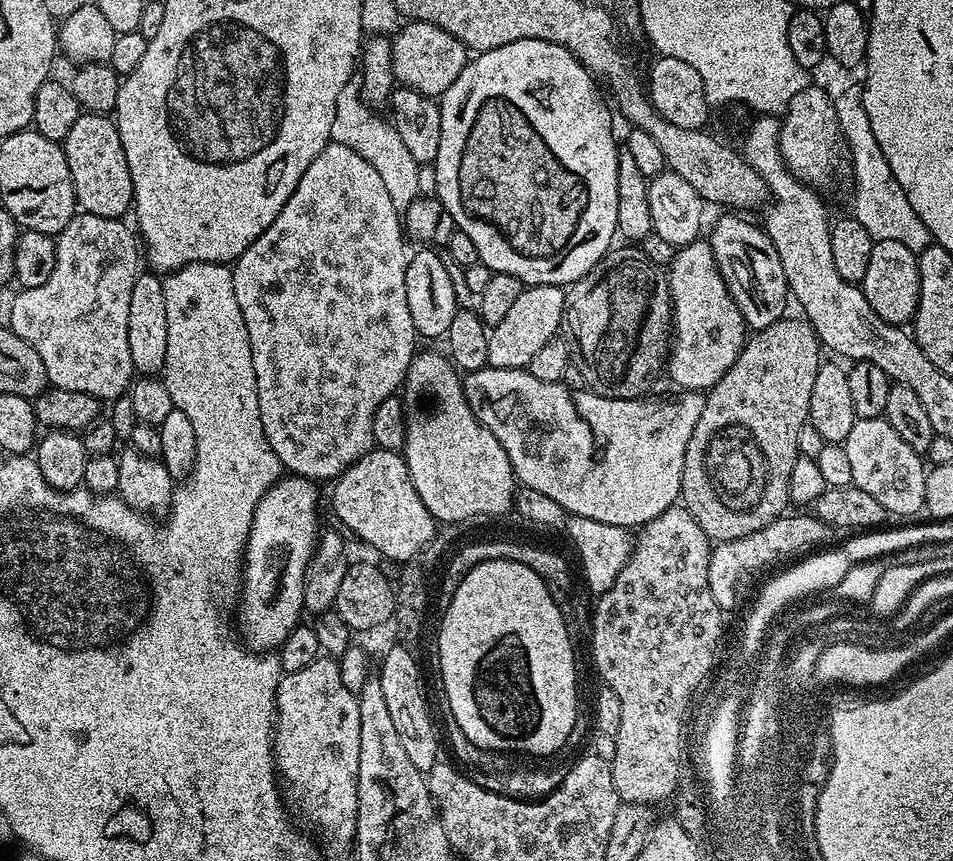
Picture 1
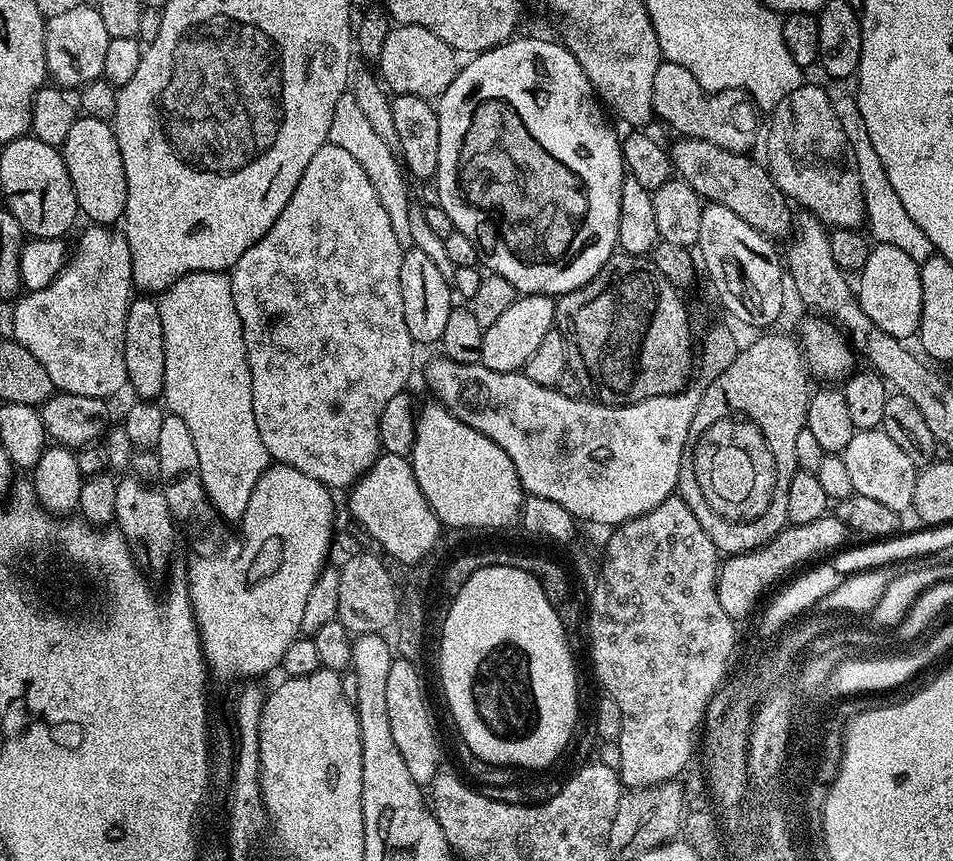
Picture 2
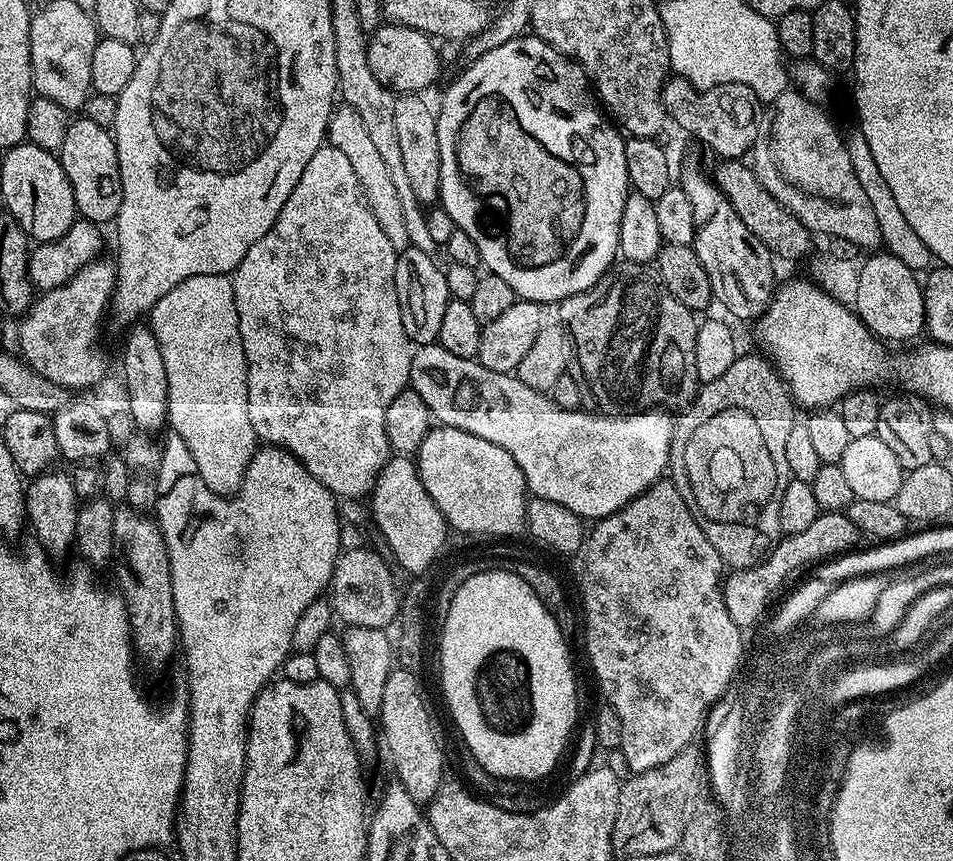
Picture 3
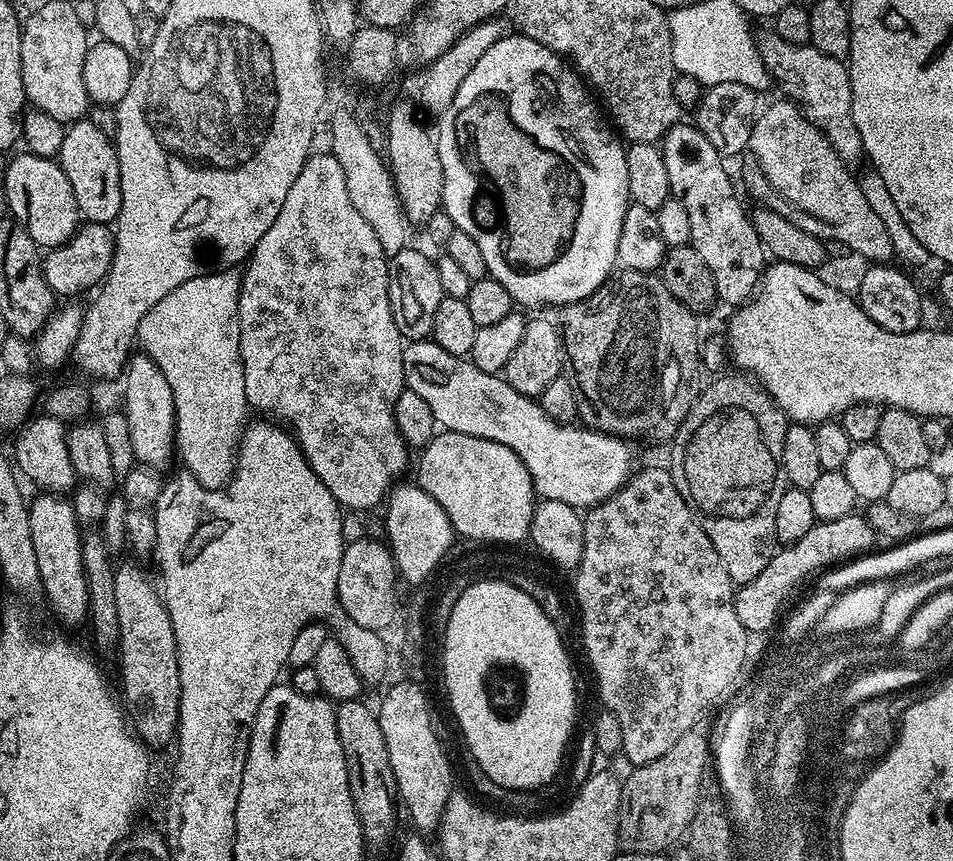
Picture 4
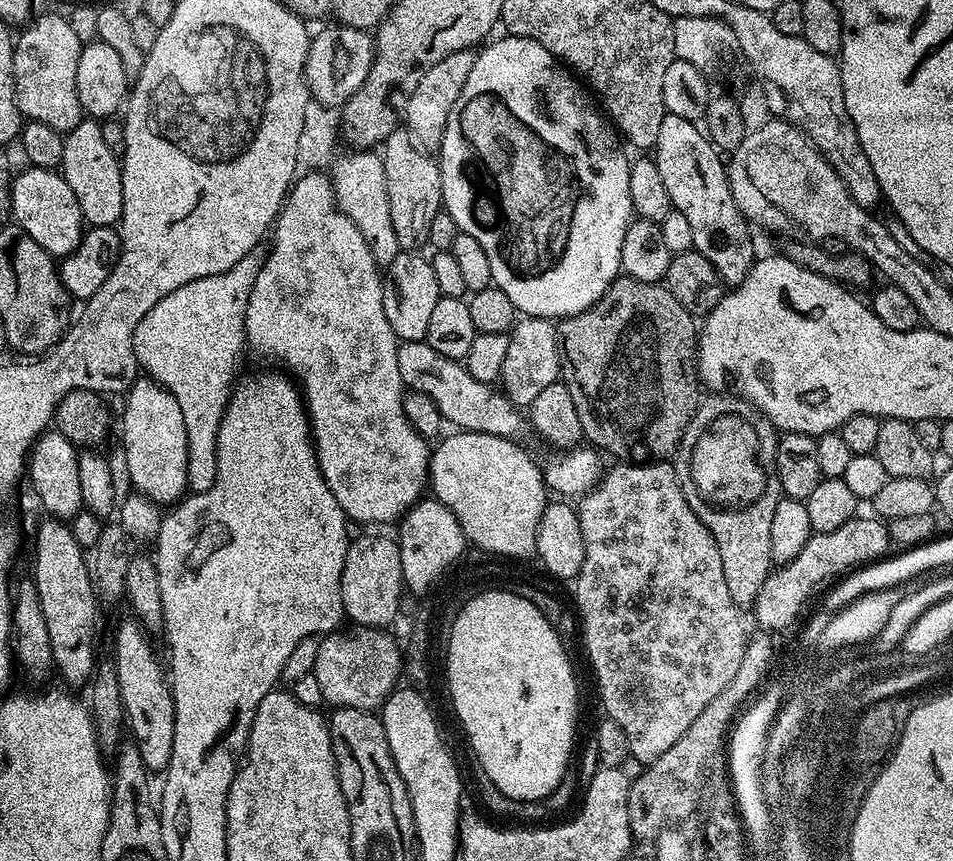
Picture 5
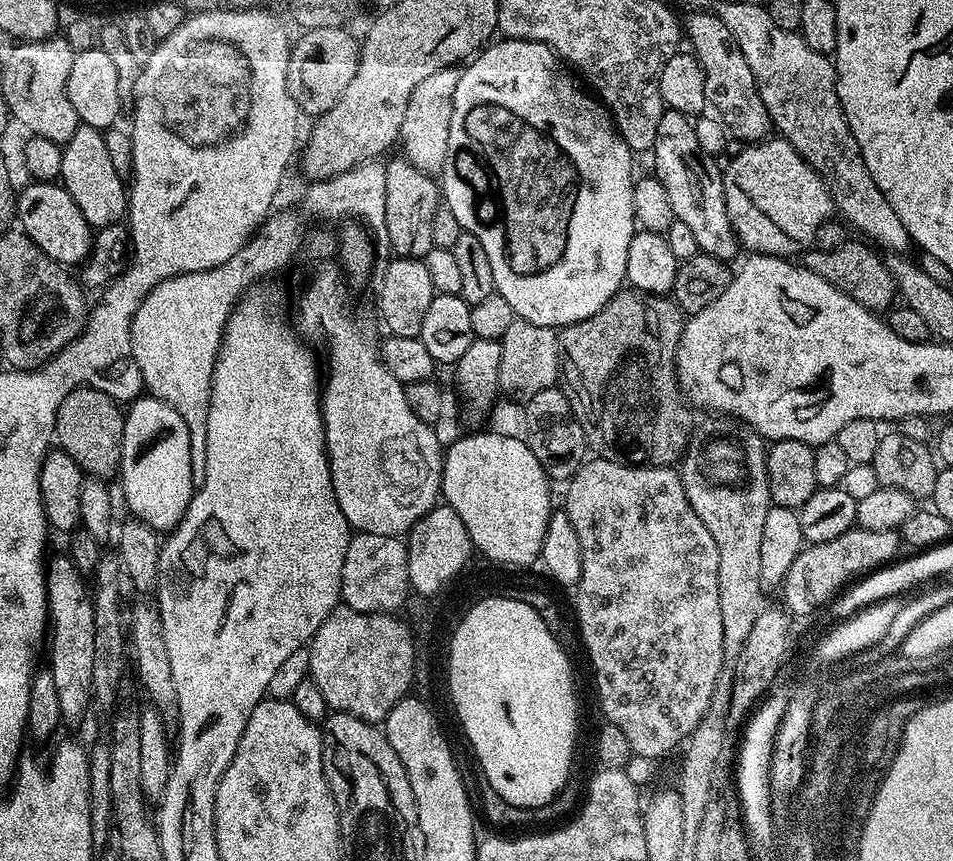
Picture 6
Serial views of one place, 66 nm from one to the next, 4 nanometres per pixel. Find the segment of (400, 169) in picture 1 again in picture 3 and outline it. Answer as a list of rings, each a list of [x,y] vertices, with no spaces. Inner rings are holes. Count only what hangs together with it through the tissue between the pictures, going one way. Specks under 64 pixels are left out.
[[[346,103],[333,107],[332,116],[328,120],[326,140],[331,147],[342,150],[342,154],[350,158],[350,166],[354,166],[354,174],[358,176],[360,191],[364,193],[364,201],[374,214],[374,218],[378,218],[378,226],[386,230],[386,238],[390,238],[390,242],[397,250],[409,247],[406,238],[406,222],[402,215],[402,205],[398,202],[398,193],[393,185],[393,179],[390,178],[389,171],[386,170],[386,165],[382,162],[377,148],[366,134],[357,111]]]

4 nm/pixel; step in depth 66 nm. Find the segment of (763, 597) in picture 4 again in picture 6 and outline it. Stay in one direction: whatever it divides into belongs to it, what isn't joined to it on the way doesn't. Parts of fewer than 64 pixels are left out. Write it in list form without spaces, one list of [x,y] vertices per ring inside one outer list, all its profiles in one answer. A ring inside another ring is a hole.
[[[859,526],[838,534],[838,538],[808,544],[800,551],[798,558],[794,558],[794,566],[786,570],[782,585],[783,605],[793,617],[808,616],[815,608],[823,609],[829,600],[861,576],[893,563],[901,555],[900,548],[902,541],[897,529],[866,530]]]

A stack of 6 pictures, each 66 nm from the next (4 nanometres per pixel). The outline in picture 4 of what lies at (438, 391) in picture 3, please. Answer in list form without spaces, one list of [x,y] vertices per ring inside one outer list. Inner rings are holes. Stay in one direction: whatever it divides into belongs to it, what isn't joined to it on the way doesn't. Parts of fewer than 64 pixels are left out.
[[[431,338],[405,343],[402,366],[406,387],[414,390],[414,394],[419,394],[430,410],[434,410],[434,418],[441,429],[470,434],[474,438],[486,438],[514,450],[514,454],[522,458],[526,470],[530,470],[537,497],[566,502],[566,506],[574,506],[577,510],[587,510],[615,494],[634,471],[632,448],[628,445],[631,443],[627,439],[587,426],[576,428],[575,423],[559,424],[541,410],[533,397],[518,394],[518,390],[514,390],[514,386],[510,386],[503,375],[478,370],[471,359],[446,354],[446,350],[442,350],[442,346],[438,346]]]

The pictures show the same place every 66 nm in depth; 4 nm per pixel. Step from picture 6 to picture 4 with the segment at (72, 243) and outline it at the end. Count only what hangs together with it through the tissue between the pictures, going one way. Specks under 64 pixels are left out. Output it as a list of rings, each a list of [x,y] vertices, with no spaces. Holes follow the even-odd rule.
[[[27,150],[21,153],[8,160],[6,202],[9,213],[24,225],[32,241],[41,249],[56,248],[76,233],[82,220],[74,202],[74,190],[70,190],[70,178],[66,178],[55,159],[36,156]]]

